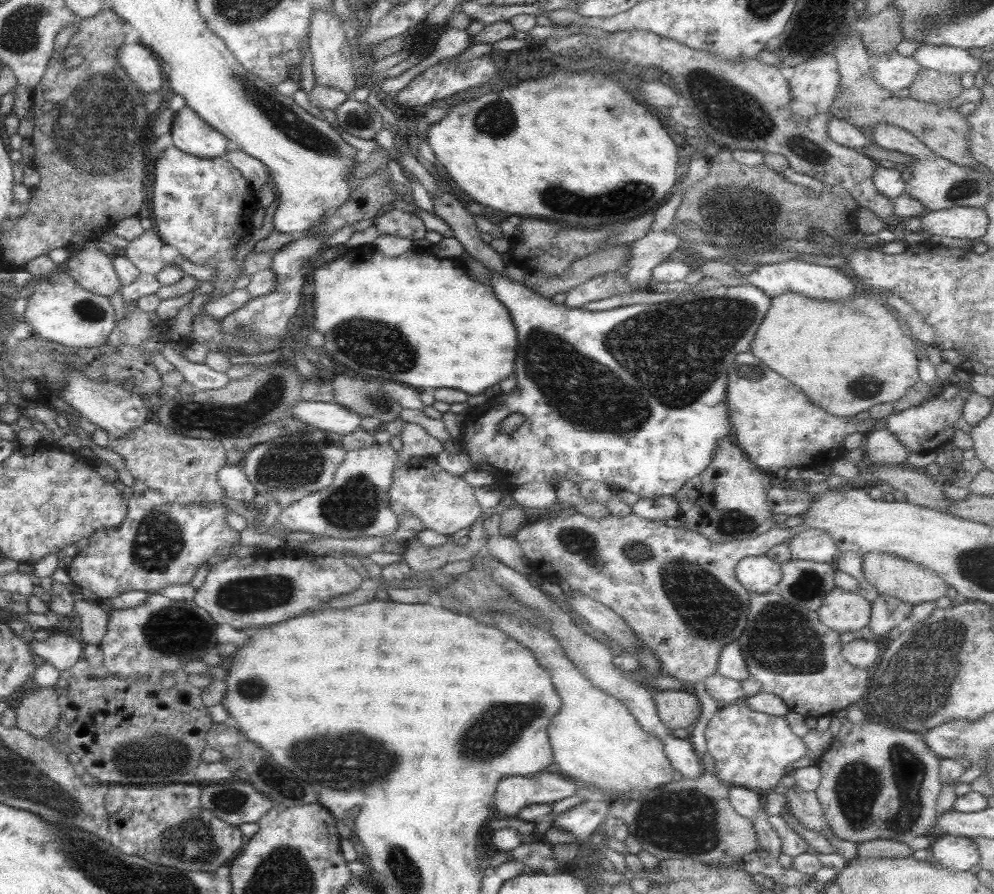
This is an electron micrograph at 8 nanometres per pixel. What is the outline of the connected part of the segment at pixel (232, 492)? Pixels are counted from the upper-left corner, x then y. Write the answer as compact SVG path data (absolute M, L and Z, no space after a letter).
M239 463L224 464L216 472L216 477L219 486L224 490L224 495L231 500L242 502L245 507L246 502L252 502L256 495L256 490L243 474Z

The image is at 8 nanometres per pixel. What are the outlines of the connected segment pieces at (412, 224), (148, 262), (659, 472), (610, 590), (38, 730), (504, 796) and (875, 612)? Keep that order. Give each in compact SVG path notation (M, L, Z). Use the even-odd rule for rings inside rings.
M398 206L382 210L372 221L378 235L393 235L413 241L423 239L426 230L422 221L411 212L402 212Z
M153 230L144 231L126 245L124 257L143 274L157 274L165 266L159 258L164 242Z
M489 271L492 273L489 286L495 298L507 309L515 327L517 341L517 354L515 354L515 366L513 366L515 388L513 392L507 392L507 394L499 392L495 398L492 396L487 408L479 416L475 416L473 422L465 426L461 446L468 456L471 468L479 471L487 470L494 477L495 483L501 483L509 489L515 489L531 481L546 482L555 487L562 481L572 481L578 485L584 480L592 480L602 482L612 490L625 490L625 492L637 494L641 499L671 497L684 482L697 476L706 467L714 454L714 448L718 447L723 439L730 441L728 434L730 424L725 404L727 368L731 366L735 355L749 350L755 331L769 308L771 298L763 294L762 290L743 284L732 287L720 286L715 289L697 288L687 296L679 296L679 298L661 303L632 304L611 308L608 311L586 311L582 308L567 308L564 303L558 304L552 299L539 296L530 288L523 286L521 282L512 281L501 272ZM509 414L521 414L523 422L513 432L500 434L497 431L499 423Z
M566 512L559 517L541 519L522 527L517 532L517 538L522 554L529 562L535 562L536 571L567 578L567 586L573 593L612 610L652 652L661 675L671 676L683 687L693 688L693 684L716 672L719 651L723 645L735 643L745 627L749 594L735 580L734 568L739 560L747 556L762 556L775 544L789 541L803 529L802 524L786 529L776 525L758 537L714 543L697 532L637 518L631 512L622 517L608 514L603 518L587 518L575 512Z
M39 687L33 692L25 693L25 696L13 705L13 711L15 726L40 739L52 734L60 718L60 708L53 687Z
M545 771L531 776L502 778L495 787L491 810L503 817L515 814L529 804L549 804L571 796L577 784L561 774Z
M879 597L870 602L870 616L867 628L871 629L871 634L873 634L873 639L878 637L883 637L884 634L888 633L891 629L896 628L899 623L907 619L909 616L911 606L900 602L899 600L893 599L891 597Z

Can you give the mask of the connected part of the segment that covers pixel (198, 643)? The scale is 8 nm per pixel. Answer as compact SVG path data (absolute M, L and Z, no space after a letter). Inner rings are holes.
M149 593L141 606L108 610L106 633L99 639L97 647L101 649L102 665L106 671L125 679L127 685L134 680L159 683L165 672L175 672L186 662L198 660L206 651L213 651L218 641L215 629L216 623L193 601L173 601L160 593Z

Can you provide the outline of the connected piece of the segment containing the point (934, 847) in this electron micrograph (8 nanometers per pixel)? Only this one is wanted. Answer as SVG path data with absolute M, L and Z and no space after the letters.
M945 835L931 844L930 858L942 869L968 871L978 864L977 849L967 837Z

